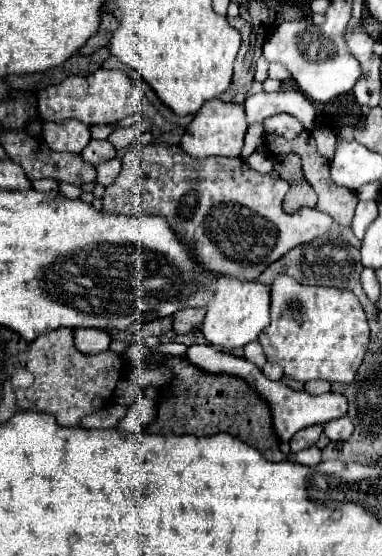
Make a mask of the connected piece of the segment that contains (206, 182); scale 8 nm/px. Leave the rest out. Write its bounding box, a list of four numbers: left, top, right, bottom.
[102,146,334,280]

